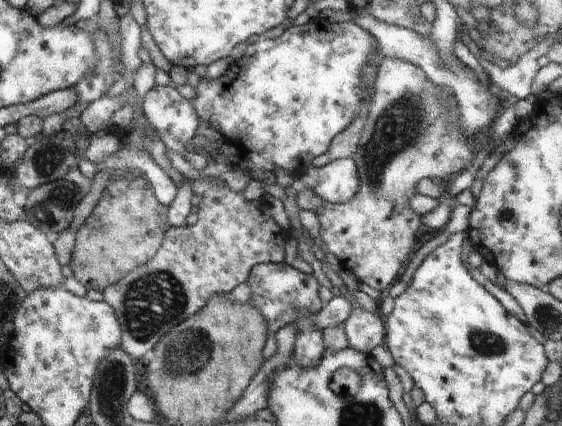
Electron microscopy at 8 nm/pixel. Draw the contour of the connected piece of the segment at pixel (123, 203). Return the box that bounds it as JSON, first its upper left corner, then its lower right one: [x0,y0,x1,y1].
[69,175,171,292]

